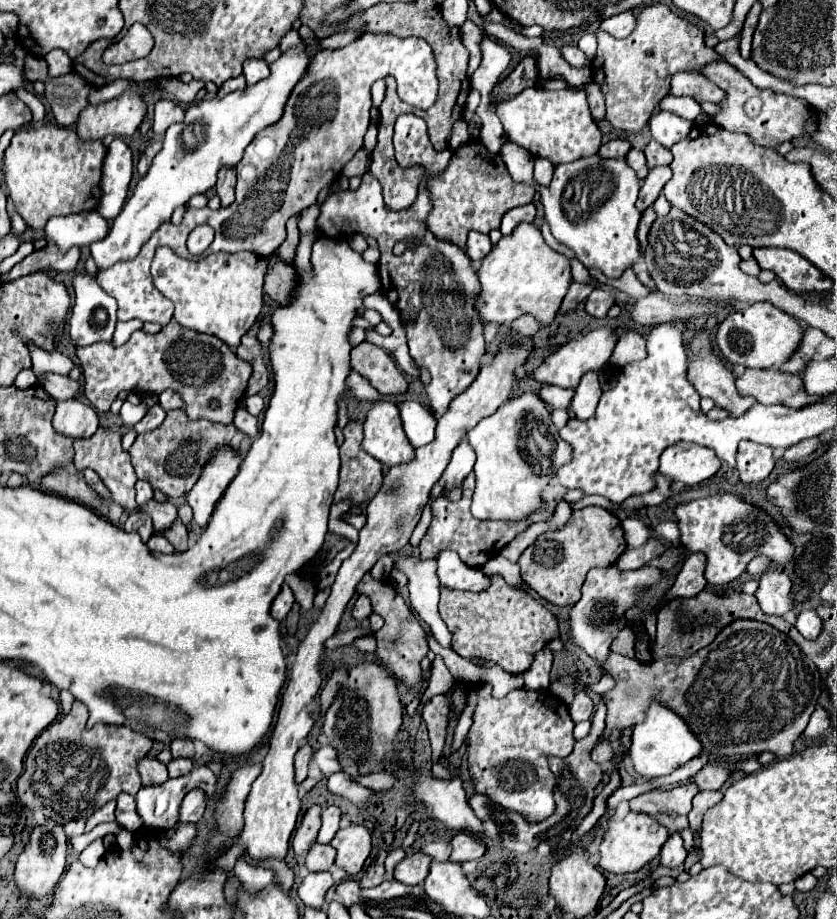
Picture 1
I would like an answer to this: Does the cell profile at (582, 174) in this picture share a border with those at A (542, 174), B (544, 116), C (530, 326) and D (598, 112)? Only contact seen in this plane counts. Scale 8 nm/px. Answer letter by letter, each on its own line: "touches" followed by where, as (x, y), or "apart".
A: touches (550, 181)
B: touches (575, 158)
C: apart
D: apart

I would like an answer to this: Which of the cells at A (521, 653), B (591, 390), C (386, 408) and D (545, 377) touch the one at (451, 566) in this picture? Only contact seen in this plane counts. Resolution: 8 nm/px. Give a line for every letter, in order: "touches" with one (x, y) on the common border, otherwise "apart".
A: touches (468, 590)
B: apart
C: apart
D: apart

